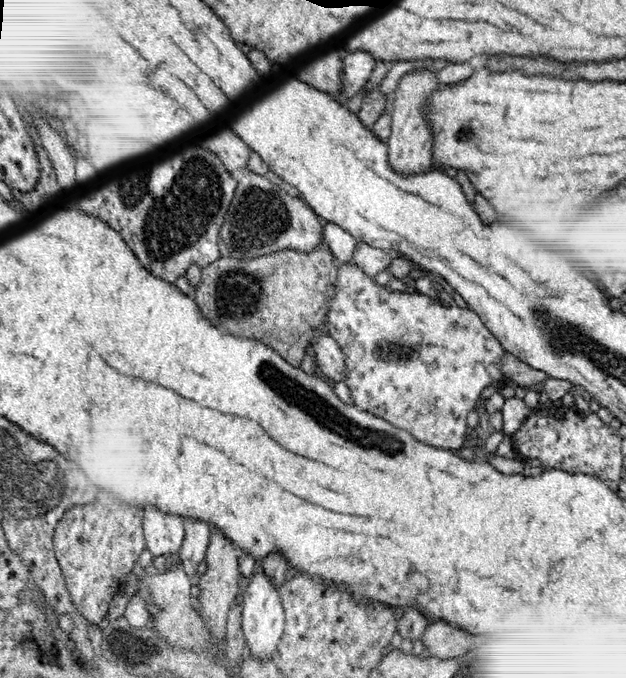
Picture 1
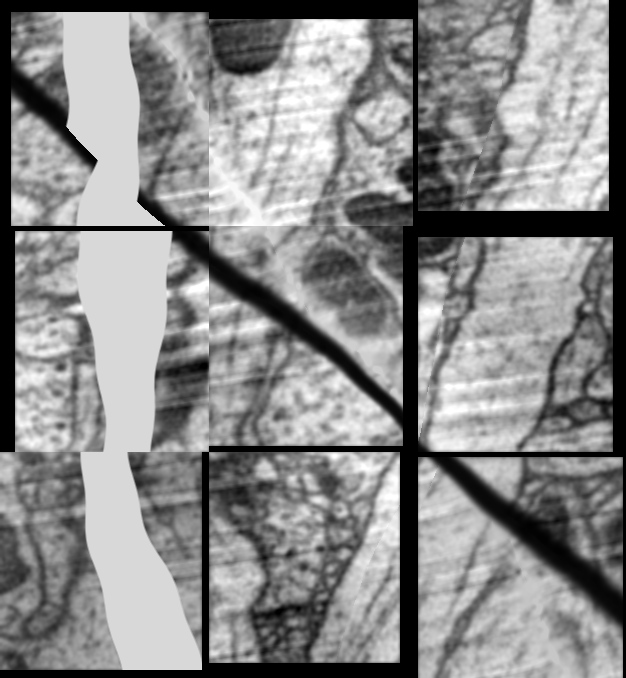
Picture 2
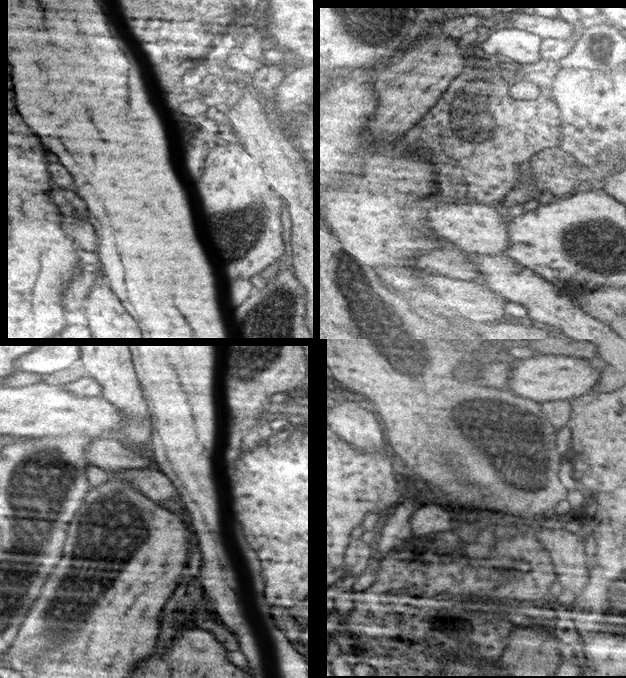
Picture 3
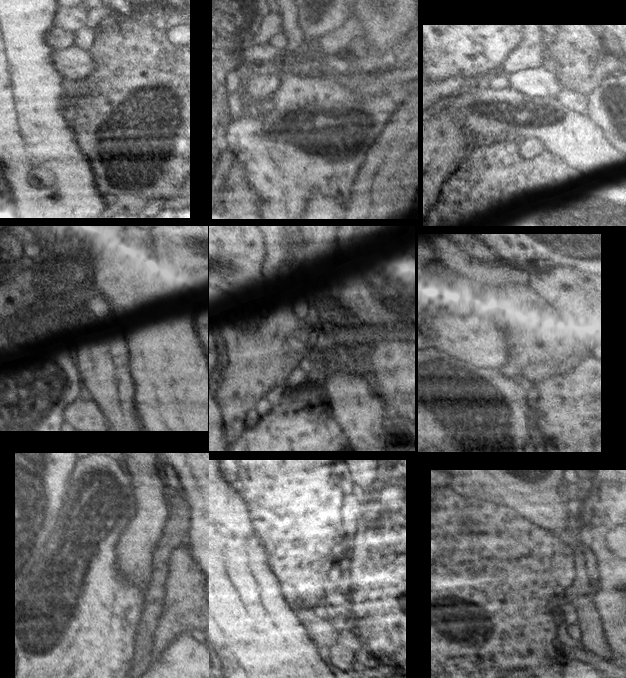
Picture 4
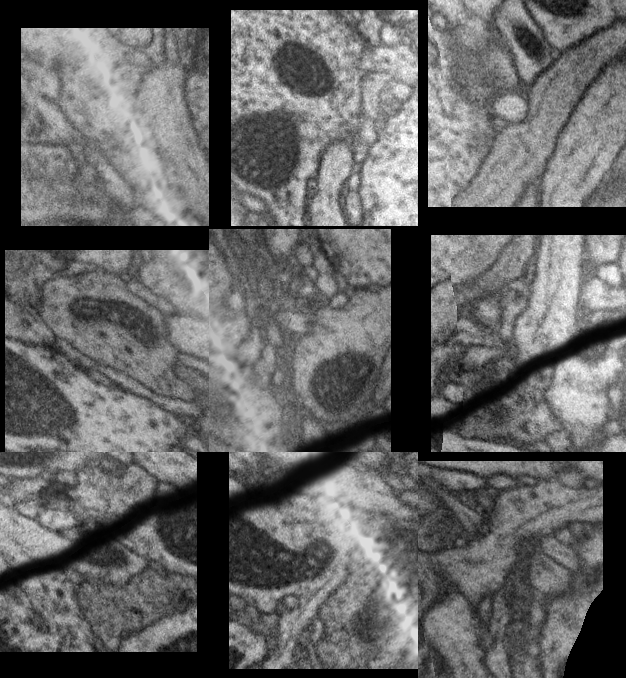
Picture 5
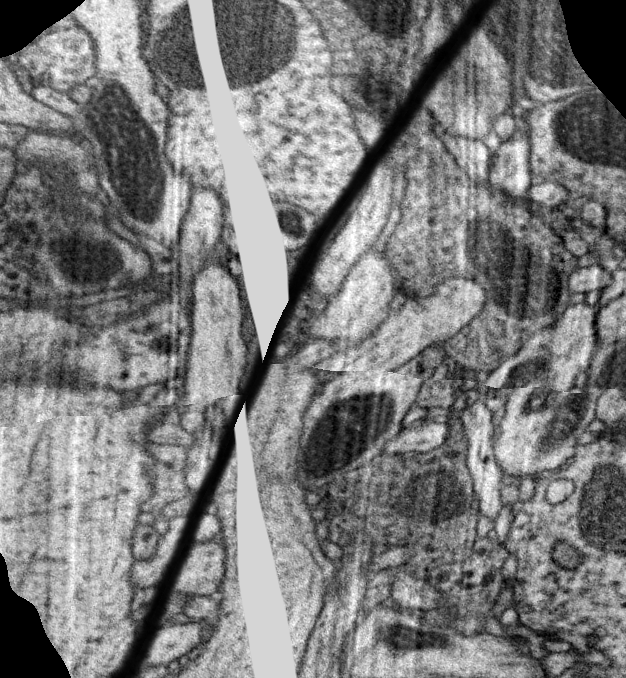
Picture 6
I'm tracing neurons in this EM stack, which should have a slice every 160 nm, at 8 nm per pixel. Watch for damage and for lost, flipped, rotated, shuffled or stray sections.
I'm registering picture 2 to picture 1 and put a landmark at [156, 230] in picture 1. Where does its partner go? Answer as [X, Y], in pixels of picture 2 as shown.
[369, 200]

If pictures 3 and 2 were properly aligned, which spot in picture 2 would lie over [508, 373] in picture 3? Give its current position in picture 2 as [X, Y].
[196, 314]

